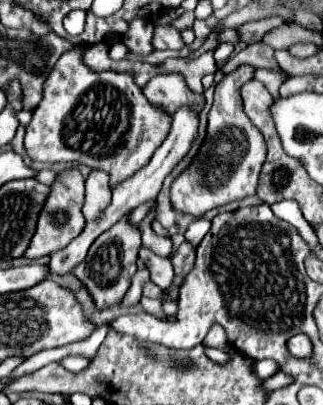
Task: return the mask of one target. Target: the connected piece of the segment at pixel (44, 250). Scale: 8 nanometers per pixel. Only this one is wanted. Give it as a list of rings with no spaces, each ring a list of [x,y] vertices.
[[[66,170],[58,174],[58,180],[52,184],[52,192],[40,212],[38,228],[32,238],[30,248],[26,250],[26,258],[42,258],[56,250],[62,250],[68,246],[82,230],[84,230],[84,216],[82,216],[82,204],[84,204],[84,178],[78,170]]]

